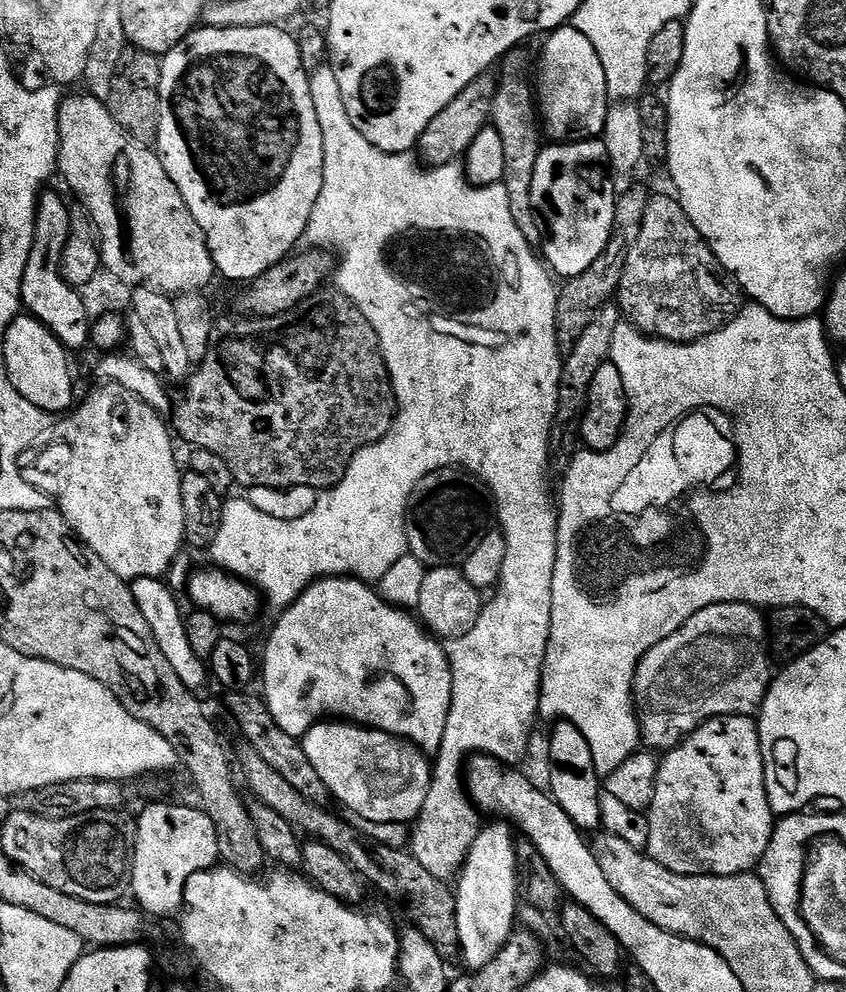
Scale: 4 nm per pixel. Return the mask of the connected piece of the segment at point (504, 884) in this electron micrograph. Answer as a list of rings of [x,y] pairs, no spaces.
[[[496,823],[500,824],[481,827],[454,884],[460,956],[468,970],[486,967],[500,953],[502,946],[506,946],[518,924],[517,837],[512,836],[511,823]]]

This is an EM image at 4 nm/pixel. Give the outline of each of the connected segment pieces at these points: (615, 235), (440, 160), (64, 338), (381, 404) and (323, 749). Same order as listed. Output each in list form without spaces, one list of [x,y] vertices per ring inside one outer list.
[[[628,188],[625,192],[623,189],[616,198],[612,237],[606,250],[590,265],[590,270],[571,277],[565,283],[568,285],[559,289],[556,298],[556,337],[561,349],[572,349],[585,333],[586,326],[594,320],[598,310],[606,306],[619,293],[622,270],[626,266],[628,252],[642,230],[642,218],[646,218],[649,199],[650,192],[644,188]]]
[[[492,74],[474,78],[474,82],[470,82],[470,86],[466,86],[466,90],[462,90],[462,94],[458,94],[458,98],[454,98],[454,102],[446,106],[446,110],[442,110],[442,114],[438,114],[438,118],[434,118],[430,126],[426,126],[418,145],[419,159],[425,165],[441,168],[457,163],[467,154],[470,142],[474,142],[474,138],[478,138],[478,134],[482,134],[482,130],[489,127],[497,83],[497,77]]]
[[[45,190],[40,193],[36,204],[34,242],[30,246],[30,258],[26,274],[22,276],[20,303],[27,315],[33,316],[46,326],[69,350],[88,348],[90,344],[90,319],[82,304],[79,291],[66,282],[62,270],[62,258],[70,238],[72,208],[56,192]]]
[[[321,290],[315,296],[309,296],[308,299],[301,302],[299,308],[293,308],[291,312],[283,312],[277,316],[261,316],[259,318],[239,318],[240,320],[222,320],[217,319],[213,326],[213,332],[210,334],[209,352],[205,356],[205,360],[189,375],[186,383],[183,385],[184,397],[180,401],[175,401],[174,412],[176,408],[176,428],[174,424],[174,432],[177,437],[180,436],[186,443],[192,444],[193,449],[201,448],[202,450],[210,450],[210,454],[218,454],[218,458],[222,458],[222,462],[226,462],[226,466],[230,466],[232,471],[232,479],[237,485],[244,484],[245,489],[257,488],[258,486],[266,486],[267,488],[293,488],[294,486],[310,486],[317,490],[327,490],[333,488],[338,482],[342,482],[342,478],[346,474],[346,470],[350,466],[350,462],[354,458],[354,454],[358,454],[358,450],[365,444],[373,444],[381,440],[392,428],[392,423],[396,421],[396,392],[392,389],[392,380],[388,378],[388,367],[384,361],[382,354],[382,346],[378,334],[374,330],[374,326],[370,326],[370,322],[366,318],[366,314],[362,314],[362,310],[358,310],[358,306],[350,298],[346,298],[338,290]]]
[[[321,722],[303,736],[302,743],[306,758],[310,758],[310,766],[318,770],[318,778],[322,778],[328,787],[329,797],[345,804],[347,811],[380,823],[408,824],[419,816],[422,802],[426,802],[426,794],[430,790],[432,764],[429,757],[409,740],[351,722]]]

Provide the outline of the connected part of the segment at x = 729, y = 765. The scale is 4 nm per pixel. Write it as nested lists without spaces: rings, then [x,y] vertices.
[[[750,716],[705,720],[697,732],[665,751],[663,756],[656,770],[652,805],[646,813],[650,826],[646,855],[679,876],[743,876],[751,873],[764,857],[774,827],[774,813],[764,785],[764,759],[757,721]]]

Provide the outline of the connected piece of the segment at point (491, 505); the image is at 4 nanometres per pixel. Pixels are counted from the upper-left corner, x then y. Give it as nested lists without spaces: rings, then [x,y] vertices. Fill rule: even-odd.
[[[443,468],[426,474],[426,478],[414,486],[404,515],[408,552],[428,570],[463,565],[482,538],[493,531],[496,515],[495,496],[488,485],[471,472],[462,468]]]

